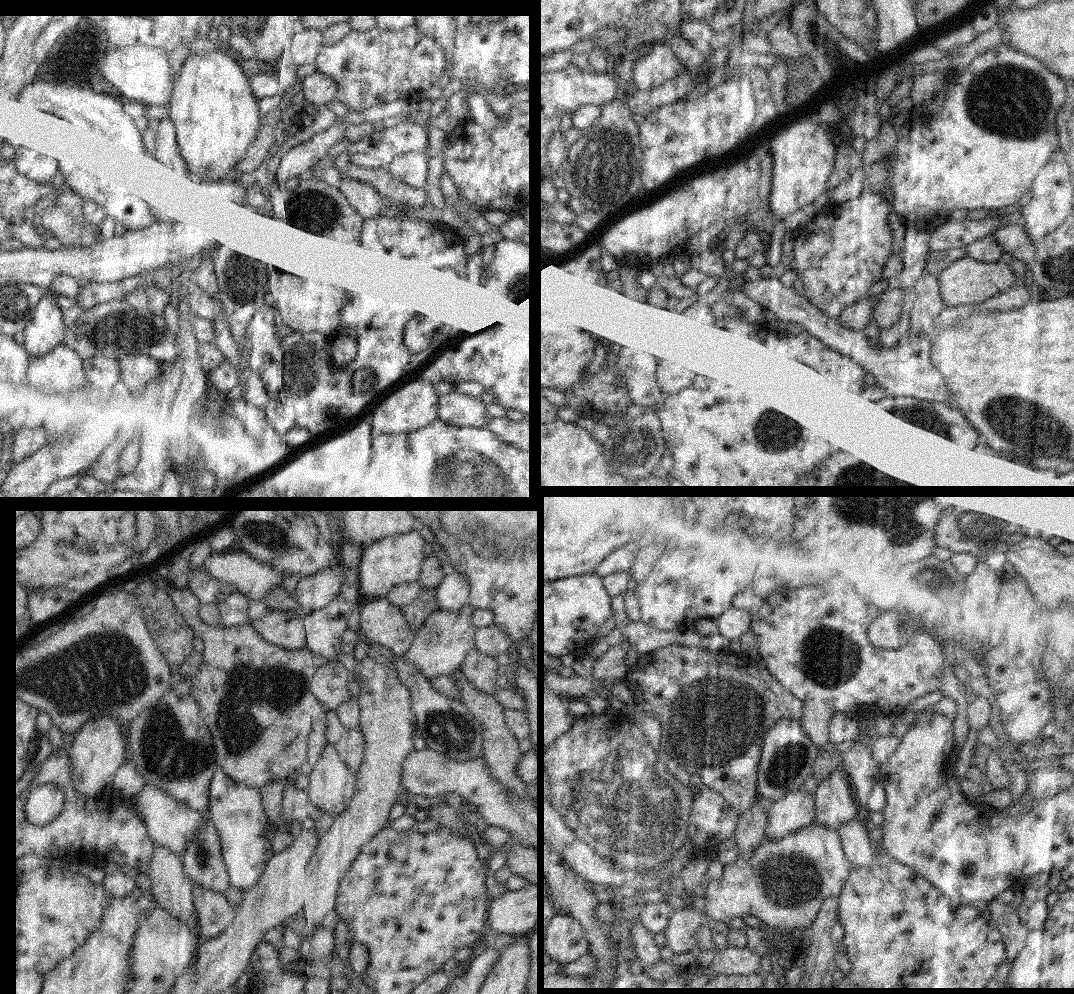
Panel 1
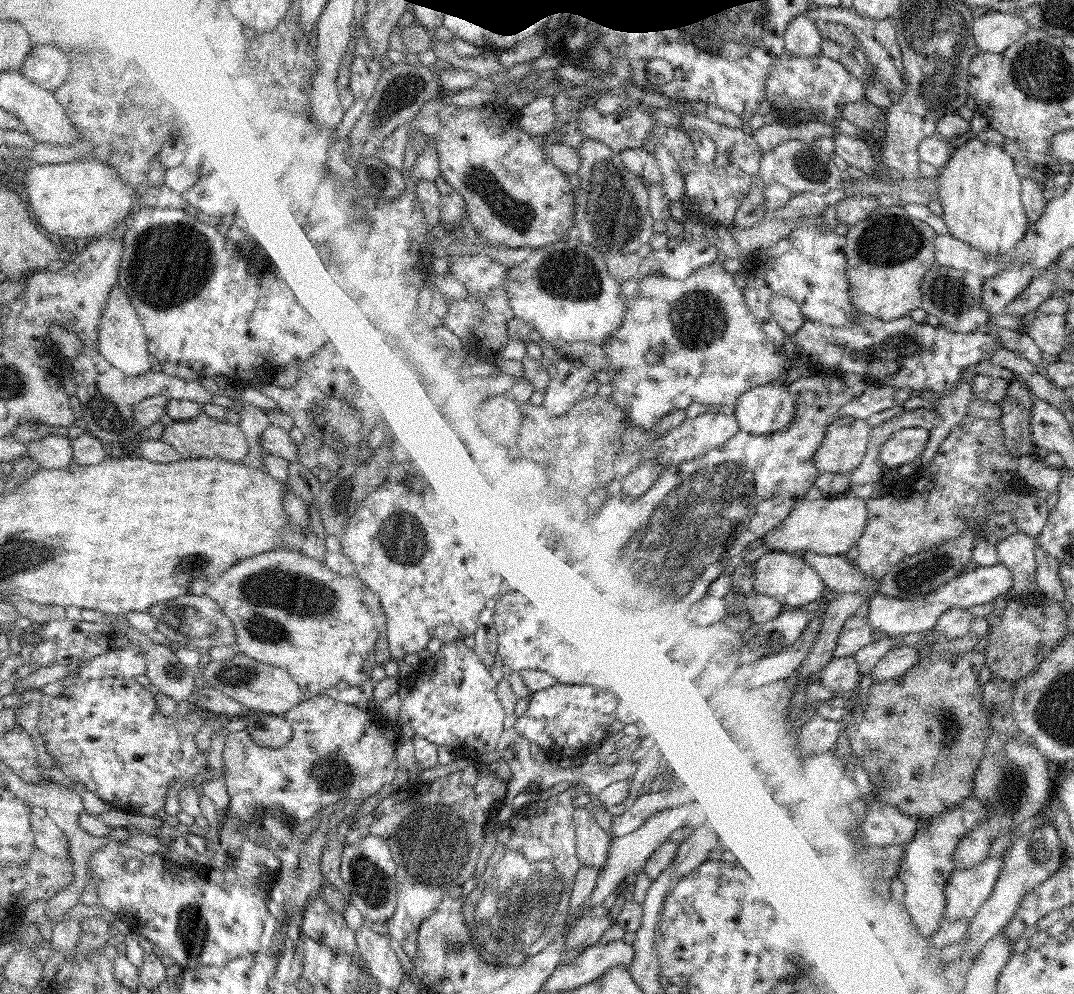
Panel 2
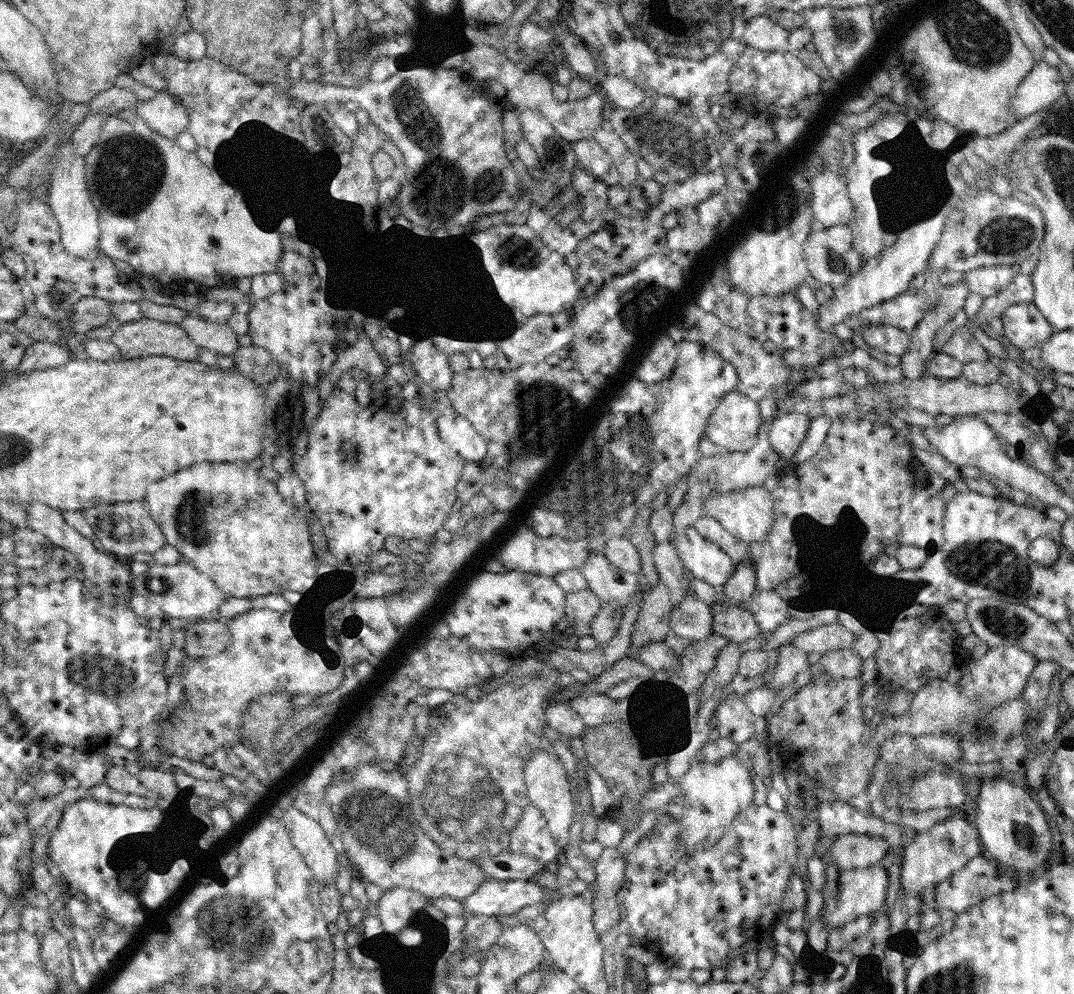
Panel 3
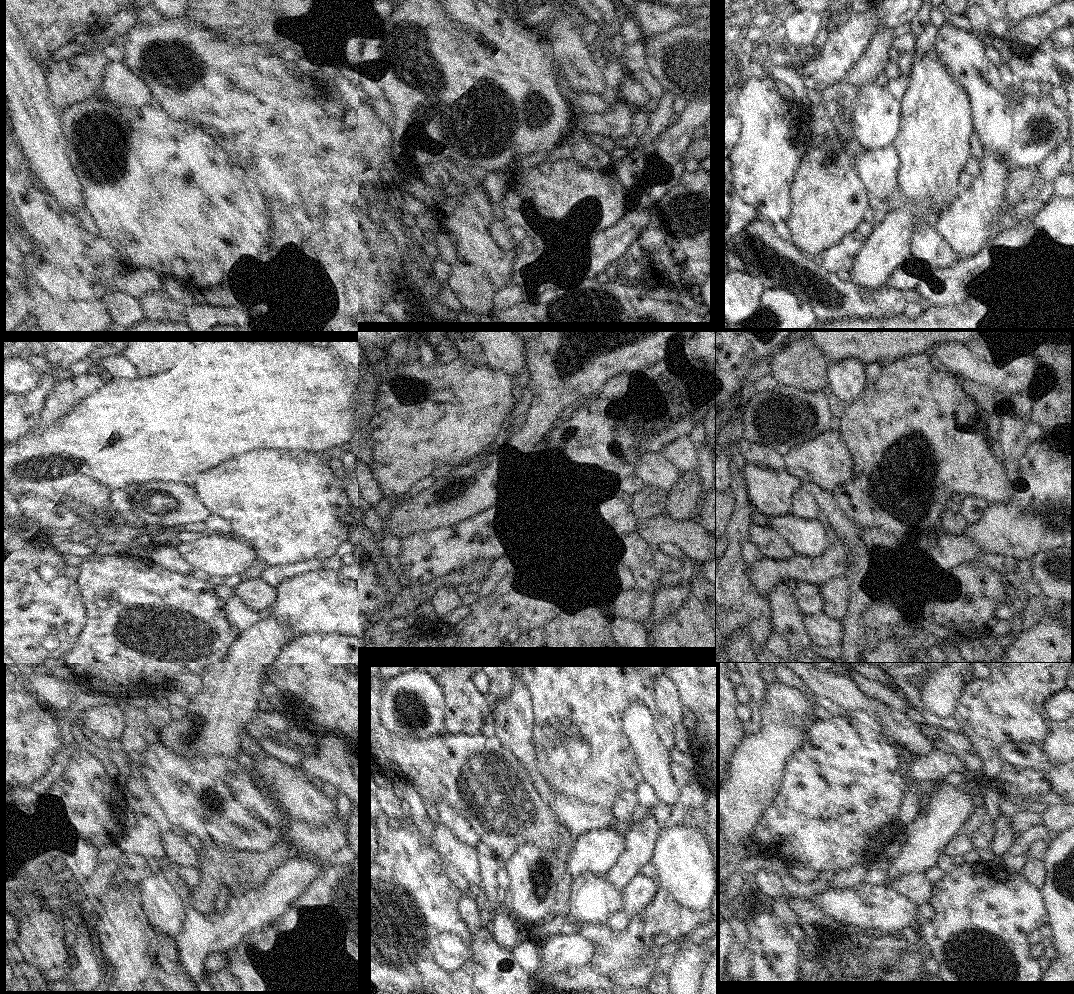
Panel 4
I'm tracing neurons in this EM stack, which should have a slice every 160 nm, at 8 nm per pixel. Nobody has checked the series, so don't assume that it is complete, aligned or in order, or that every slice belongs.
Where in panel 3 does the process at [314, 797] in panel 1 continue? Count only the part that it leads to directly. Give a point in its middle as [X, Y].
[712, 793]

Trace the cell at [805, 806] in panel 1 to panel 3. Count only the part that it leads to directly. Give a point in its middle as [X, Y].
[313, 844]

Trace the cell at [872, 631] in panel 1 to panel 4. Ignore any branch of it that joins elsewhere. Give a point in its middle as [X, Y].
[258, 595]

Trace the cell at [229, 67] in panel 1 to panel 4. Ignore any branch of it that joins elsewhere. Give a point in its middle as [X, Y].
[933, 141]

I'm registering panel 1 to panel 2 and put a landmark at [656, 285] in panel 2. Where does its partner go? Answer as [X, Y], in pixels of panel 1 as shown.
[571, 235]

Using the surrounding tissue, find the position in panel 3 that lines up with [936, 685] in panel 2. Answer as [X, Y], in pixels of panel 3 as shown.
[839, 688]

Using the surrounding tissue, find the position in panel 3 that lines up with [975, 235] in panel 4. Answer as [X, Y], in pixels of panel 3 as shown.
[923, 322]

